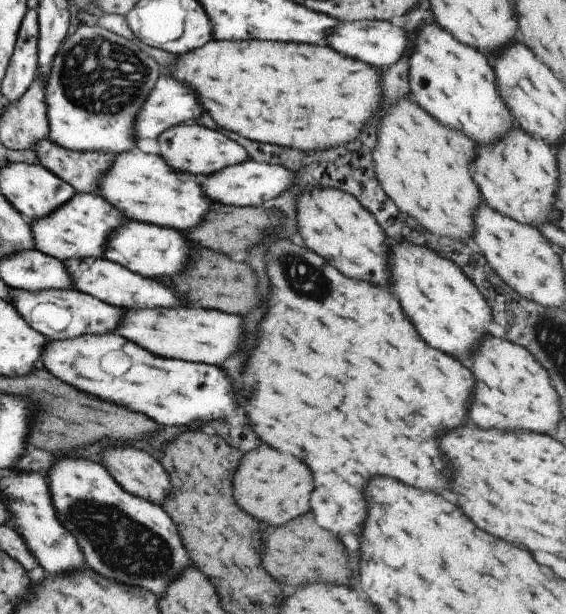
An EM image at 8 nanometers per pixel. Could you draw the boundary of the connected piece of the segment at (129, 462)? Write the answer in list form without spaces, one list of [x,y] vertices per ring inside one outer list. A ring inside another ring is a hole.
[[[134,447],[106,449],[101,464],[127,492],[152,503],[164,503],[170,495],[170,477],[158,460]]]

